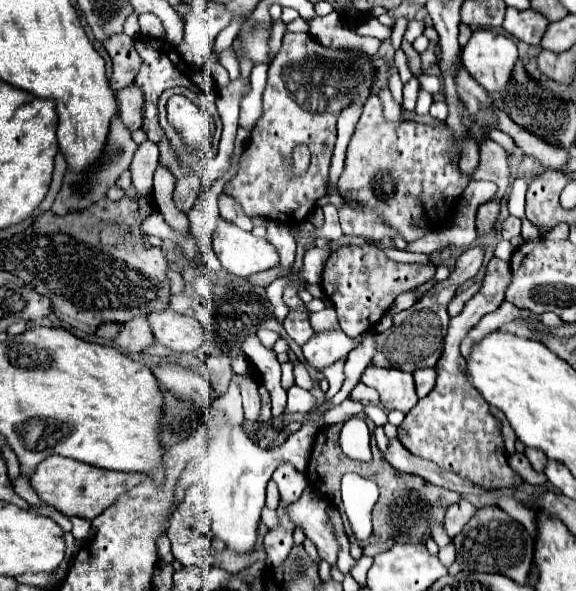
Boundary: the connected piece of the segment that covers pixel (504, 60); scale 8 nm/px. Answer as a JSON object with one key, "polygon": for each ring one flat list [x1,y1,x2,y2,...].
{"polygon":[[478,29,462,49,462,65,488,91,502,93,512,75,518,49,512,37]]}

